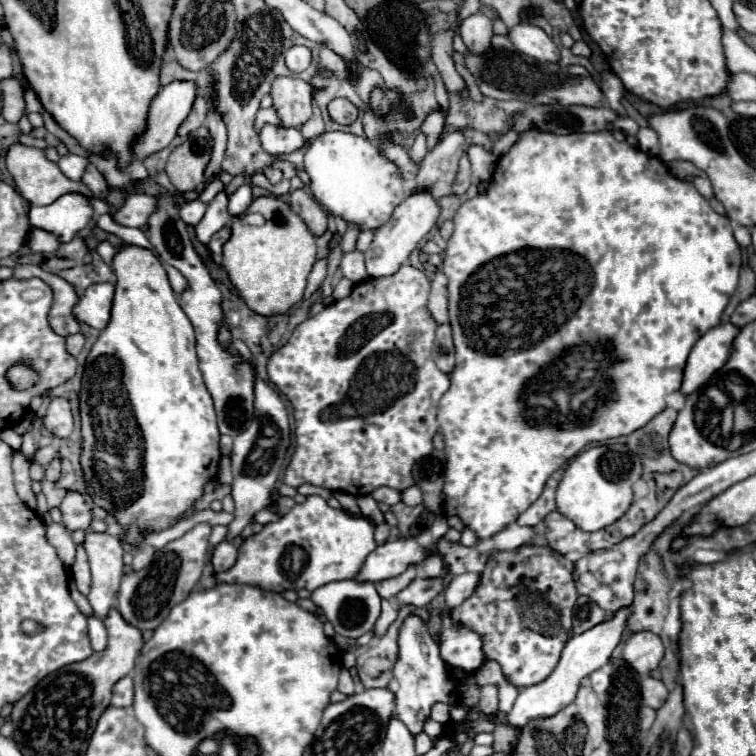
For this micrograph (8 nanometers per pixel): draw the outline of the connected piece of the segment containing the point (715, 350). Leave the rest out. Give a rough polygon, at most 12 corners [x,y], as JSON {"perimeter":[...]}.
{"perimeter":[[734,323],[712,327],[692,349],[680,391],[704,385],[732,351]]}

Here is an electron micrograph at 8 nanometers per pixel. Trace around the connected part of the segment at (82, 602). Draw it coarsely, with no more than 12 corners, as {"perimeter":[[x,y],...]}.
{"perimeter":[[70,583],[70,595],[84,615],[90,615],[90,603],[74,583]]}

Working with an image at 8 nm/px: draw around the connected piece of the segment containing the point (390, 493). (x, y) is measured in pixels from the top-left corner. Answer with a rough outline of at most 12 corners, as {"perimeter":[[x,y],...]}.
{"perimeter":[[378,487],[372,497],[386,505],[396,505],[402,493],[390,487]]}

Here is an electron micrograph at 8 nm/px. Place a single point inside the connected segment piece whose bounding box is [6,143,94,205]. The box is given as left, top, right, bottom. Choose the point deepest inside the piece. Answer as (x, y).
(39, 181)

